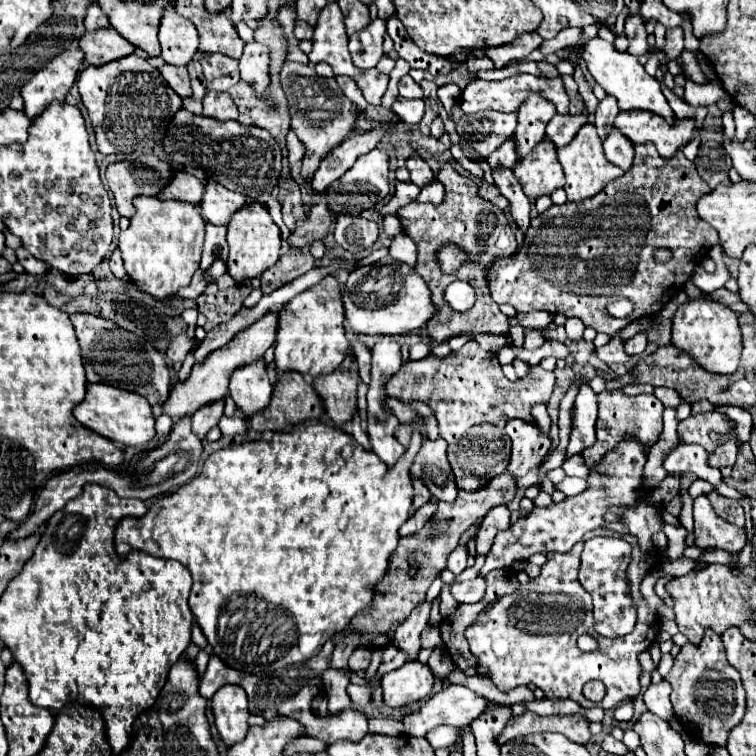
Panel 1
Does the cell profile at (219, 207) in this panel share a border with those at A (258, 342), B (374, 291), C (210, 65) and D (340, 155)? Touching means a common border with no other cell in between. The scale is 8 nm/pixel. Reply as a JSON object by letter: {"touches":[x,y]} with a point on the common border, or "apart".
{"A":"apart","B":"apart","C":"apart","D":"apart"}

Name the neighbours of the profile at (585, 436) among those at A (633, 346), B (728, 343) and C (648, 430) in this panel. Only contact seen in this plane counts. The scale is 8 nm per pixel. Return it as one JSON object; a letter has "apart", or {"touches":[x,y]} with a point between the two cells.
{"A":"apart","B":"apart","C":{"touches":[595,426]}}

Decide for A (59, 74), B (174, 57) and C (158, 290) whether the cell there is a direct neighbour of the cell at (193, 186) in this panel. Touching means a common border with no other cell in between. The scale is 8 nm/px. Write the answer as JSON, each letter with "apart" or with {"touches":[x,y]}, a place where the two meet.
{"A":"apart","B":"apart","C":{"touches":[177,200]}}

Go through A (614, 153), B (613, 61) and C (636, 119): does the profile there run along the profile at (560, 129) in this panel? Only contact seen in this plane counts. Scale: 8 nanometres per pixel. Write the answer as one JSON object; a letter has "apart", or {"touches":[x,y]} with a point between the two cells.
{"A":"apart","B":"apart","C":"apart"}

